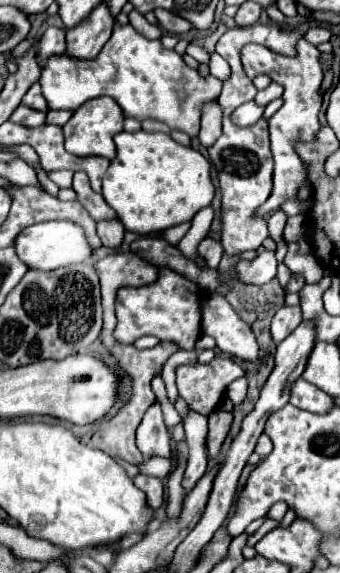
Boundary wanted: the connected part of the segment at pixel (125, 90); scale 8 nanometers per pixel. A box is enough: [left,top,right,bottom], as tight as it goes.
[40,24,222,136]

